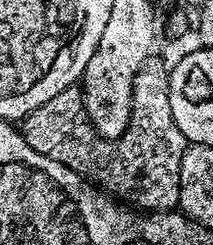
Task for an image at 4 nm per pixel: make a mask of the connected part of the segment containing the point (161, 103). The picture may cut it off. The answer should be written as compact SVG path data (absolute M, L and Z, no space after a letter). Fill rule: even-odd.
M73 87L46 99L42 107L23 118L22 136L38 155L73 169L103 192L137 205L140 211L166 213L179 206L182 155L190 142L174 123L170 93L132 93L132 114L126 131L117 141L107 141L88 124L81 90Z

